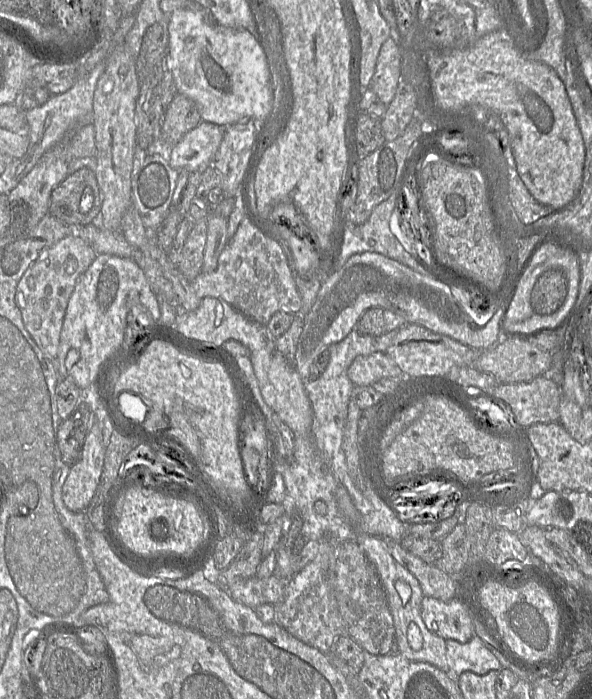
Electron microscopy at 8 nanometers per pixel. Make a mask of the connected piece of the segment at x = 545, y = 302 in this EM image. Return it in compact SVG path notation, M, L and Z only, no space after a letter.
M547 269L537 279L531 292L533 311L540 315L555 312L568 294L567 278L561 269Z

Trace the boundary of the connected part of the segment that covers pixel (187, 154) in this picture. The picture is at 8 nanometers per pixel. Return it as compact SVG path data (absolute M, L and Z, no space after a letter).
M201 121L173 146L169 164L178 171L204 171L213 165L223 137L224 132L220 126Z

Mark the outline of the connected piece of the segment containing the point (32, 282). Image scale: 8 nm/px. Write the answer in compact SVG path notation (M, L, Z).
M66 236L44 248L17 284L16 303L22 313L25 328L49 358L57 358L60 334L75 285L97 255L81 238Z

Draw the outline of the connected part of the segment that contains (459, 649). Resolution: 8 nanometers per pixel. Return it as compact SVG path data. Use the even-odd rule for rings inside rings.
M476 634L466 643L446 640L446 657L450 672L445 673L450 678L458 678L465 671L485 675L503 669L496 655Z

